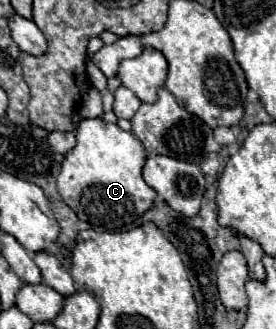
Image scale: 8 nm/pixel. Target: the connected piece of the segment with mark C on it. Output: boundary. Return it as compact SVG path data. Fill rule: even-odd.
M86 118L78 126L76 148L72 148L58 174L58 192L76 216L94 228L124 230L152 208L156 192L144 182L142 168L146 150L132 134L102 118Z

